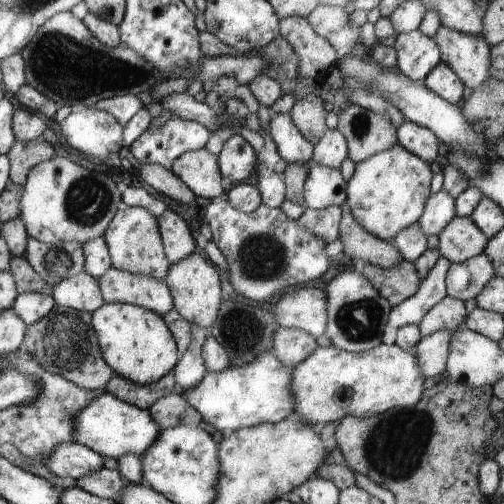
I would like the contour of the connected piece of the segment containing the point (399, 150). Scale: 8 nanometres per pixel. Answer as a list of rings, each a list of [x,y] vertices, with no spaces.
[[[397,144],[355,164],[354,174],[345,186],[345,204],[365,231],[390,243],[398,233],[416,224],[423,216],[430,200],[430,180],[432,170],[427,160]]]

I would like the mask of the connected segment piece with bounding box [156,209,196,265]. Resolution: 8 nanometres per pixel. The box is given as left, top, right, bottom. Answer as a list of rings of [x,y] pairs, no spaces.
[[[166,209],[156,218],[158,218],[159,231],[164,241],[164,250],[172,265],[182,261],[196,250],[188,224],[176,212]]]

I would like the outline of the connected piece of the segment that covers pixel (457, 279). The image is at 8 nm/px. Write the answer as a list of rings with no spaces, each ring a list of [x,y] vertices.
[[[484,253],[465,263],[451,263],[446,275],[447,296],[463,303],[476,298],[494,275],[494,267]]]

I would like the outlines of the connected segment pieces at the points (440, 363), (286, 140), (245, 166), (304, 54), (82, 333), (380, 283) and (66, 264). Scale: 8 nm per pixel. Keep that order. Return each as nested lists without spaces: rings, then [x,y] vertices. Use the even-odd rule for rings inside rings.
[[[436,331],[422,337],[414,347],[418,356],[418,364],[422,367],[423,377],[441,377],[445,372],[445,364],[449,353],[451,331]]]
[[[290,113],[272,115],[269,136],[288,165],[308,165],[313,160],[313,144],[304,138],[299,128],[292,122]]]
[[[232,135],[223,142],[218,156],[221,174],[233,182],[242,182],[258,168],[257,152],[242,135]]]
[[[286,17],[279,22],[279,34],[290,42],[299,56],[299,75],[321,79],[338,62],[334,47],[310,26],[306,17]]]
[[[56,305],[36,324],[27,326],[24,342],[18,350],[30,353],[47,371],[84,389],[104,391],[108,381],[115,376],[103,358],[102,348],[92,326],[92,314],[68,307]]]
[[[362,261],[354,262],[354,270],[366,276],[392,306],[399,305],[410,298],[421,283],[413,262],[400,261],[396,266],[383,269]]]
[[[29,237],[23,257],[50,286],[85,270],[86,255],[83,245],[68,241],[68,254],[60,247]]]

